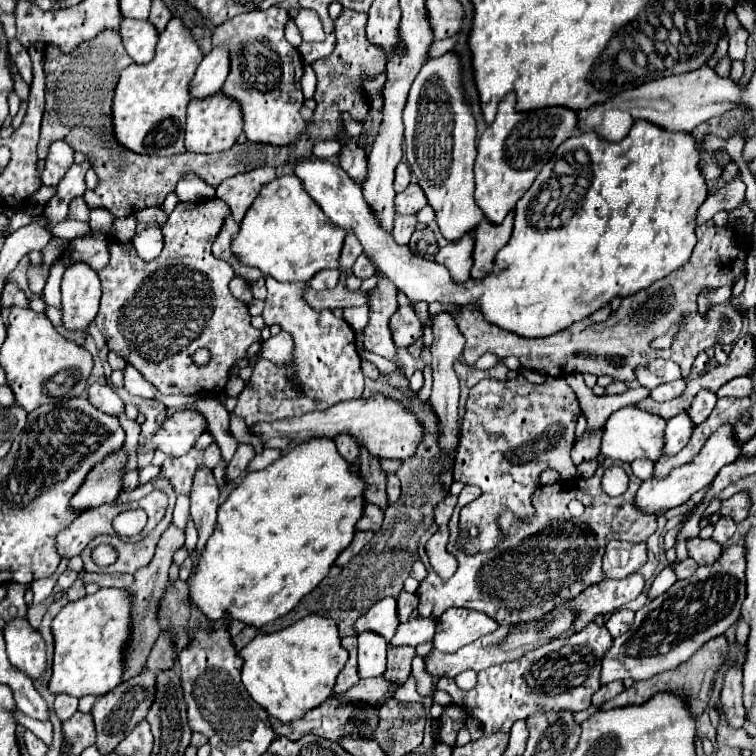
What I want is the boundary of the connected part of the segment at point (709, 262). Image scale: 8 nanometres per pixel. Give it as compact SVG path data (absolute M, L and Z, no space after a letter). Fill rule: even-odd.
M698 226L696 228L696 246L688 260L688 264L680 266L676 272L668 274L664 280L658 280L650 288L628 296L622 300L622 306L616 314L612 314L606 322L594 324L590 318L584 318L576 324L572 324L566 330L560 330L546 338L536 340L524 340L522 336L516 336L512 332L506 332L502 328L496 328L482 320L482 314L474 310L472 306L462 306L458 310L452 310L452 318L456 320L456 326L460 328L462 336L466 338L466 346L462 352L462 358L468 366L474 366L474 362L490 352L500 358L516 356L522 366L532 368L546 376L568 376L572 372L590 372L594 376L608 374L614 380L632 382L636 378L638 366L648 366L654 358L672 360L680 366L682 376L686 378L690 374L692 362L696 356L714 344L732 344L740 332L742 332L742 316L734 312L728 304L718 304L708 314L698 312L698 296L704 290L714 290L724 284L734 284L736 280L744 278L746 272L746 246L736 242L736 234L732 226L716 228L716 226ZM722 320L730 320L730 330L722 328ZM674 322L680 322L680 334L674 340L674 346L670 350L652 350L650 340L664 334Z

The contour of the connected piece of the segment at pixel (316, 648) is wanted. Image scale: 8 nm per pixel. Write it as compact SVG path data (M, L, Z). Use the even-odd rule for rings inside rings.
M316 614L306 616L278 632L258 634L238 654L244 660L244 688L254 702L284 724L320 706L332 694L336 676L348 660L348 652L340 646L336 622Z

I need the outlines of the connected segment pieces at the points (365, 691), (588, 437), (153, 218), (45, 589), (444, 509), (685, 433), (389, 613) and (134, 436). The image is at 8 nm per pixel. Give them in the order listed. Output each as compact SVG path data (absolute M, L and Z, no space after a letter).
M382 676L378 678L368 678L368 680L360 680L356 686L352 686L346 694L338 694L336 698L344 704L352 704L352 702L366 702L372 704L376 700L380 700L388 690L392 690L394 686L384 680Z
M602 430L594 432L594 434L584 434L584 438L580 442L574 444L572 448L572 462L574 466L586 462L586 460L592 460L600 454L600 438L602 438Z
M144 208L136 214L136 221L138 224L150 224L150 222L156 222L156 224L162 224L166 220L164 212L160 208Z
M62 558L56 572L47 578L41 578L31 583L31 590L34 594L30 605L38 605L44 602L52 593L59 576L67 569L69 558Z
M440 502L438 506L436 506L436 512L434 512L434 520L436 520L436 524L438 526L448 526L448 520L450 520L450 516L452 516L452 506L446 506L444 502Z
M678 414L672 420L668 420L666 430L664 430L664 456L678 454L690 440L692 430L694 430L694 426L692 426L688 414Z
M386 596L384 600L376 602L364 616L360 616L354 622L354 632L376 632L380 636L384 636L386 640L392 638L392 634L398 628L398 616L396 616L396 600Z
M125 413L120 414L118 420L126 433L126 440L123 448L128 454L128 464L126 464L125 468L125 472L128 472L138 467L137 447L141 426L135 420L130 420Z

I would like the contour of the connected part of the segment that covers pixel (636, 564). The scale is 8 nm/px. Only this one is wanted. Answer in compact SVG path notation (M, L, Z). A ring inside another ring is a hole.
M612 540L606 546L604 554L604 574L606 578L626 578L628 574L638 572L646 564L646 544L630 544Z

